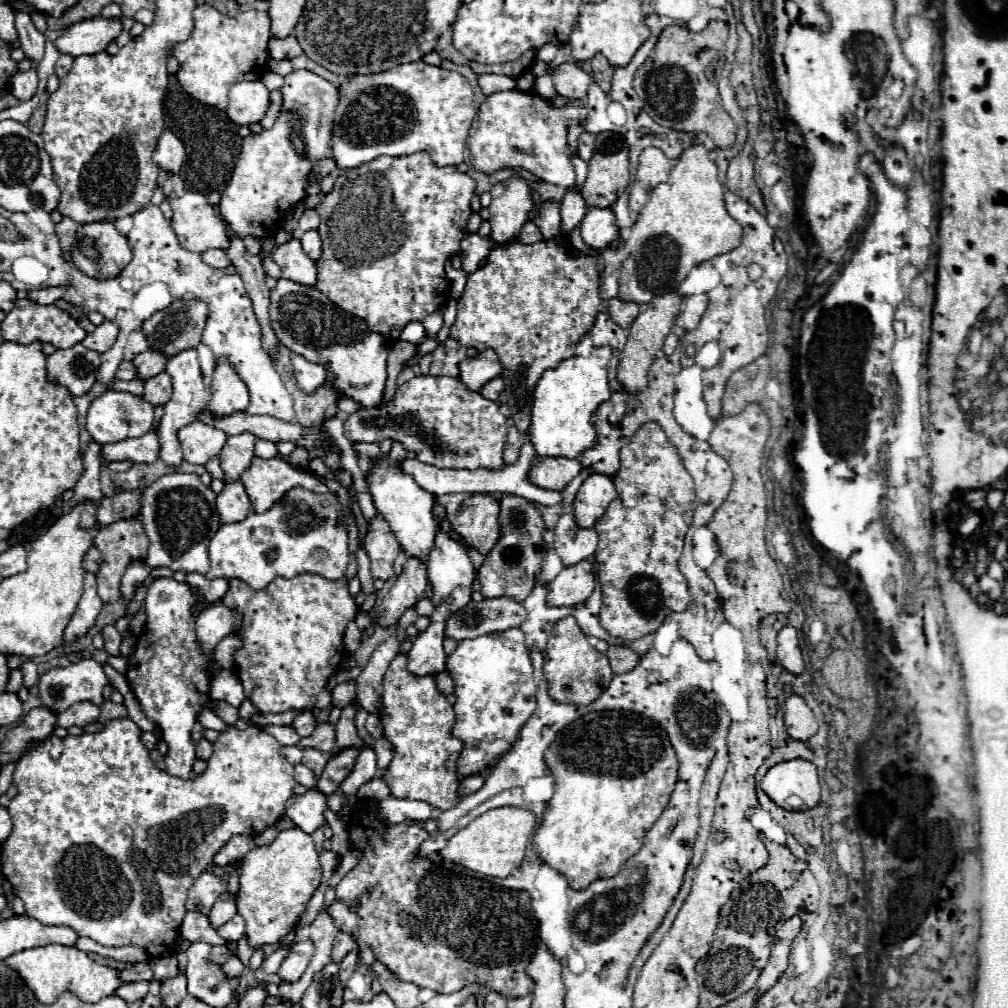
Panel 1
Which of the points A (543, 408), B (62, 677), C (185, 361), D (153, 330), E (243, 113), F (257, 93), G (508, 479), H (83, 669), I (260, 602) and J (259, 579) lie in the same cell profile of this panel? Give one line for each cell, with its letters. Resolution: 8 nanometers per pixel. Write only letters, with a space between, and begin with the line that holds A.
A
B H
C
D
E F
G
I
J

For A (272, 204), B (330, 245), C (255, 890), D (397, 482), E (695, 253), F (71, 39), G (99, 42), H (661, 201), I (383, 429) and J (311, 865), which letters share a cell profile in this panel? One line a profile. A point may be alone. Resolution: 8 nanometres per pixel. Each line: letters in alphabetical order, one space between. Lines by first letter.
A
B
C J
D
E H
F G
I

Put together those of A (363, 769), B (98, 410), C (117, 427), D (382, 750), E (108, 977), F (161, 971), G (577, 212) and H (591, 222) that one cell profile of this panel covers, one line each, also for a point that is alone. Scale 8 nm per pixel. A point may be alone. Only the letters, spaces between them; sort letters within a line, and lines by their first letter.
A
B C
D
E
F
G
H

